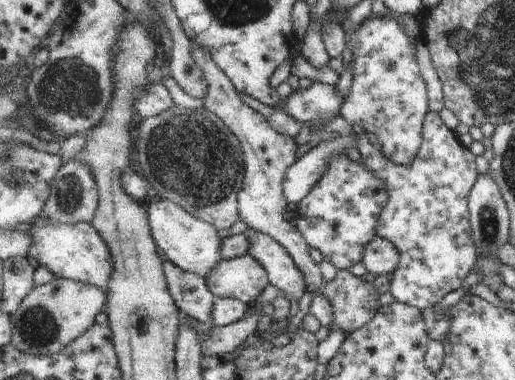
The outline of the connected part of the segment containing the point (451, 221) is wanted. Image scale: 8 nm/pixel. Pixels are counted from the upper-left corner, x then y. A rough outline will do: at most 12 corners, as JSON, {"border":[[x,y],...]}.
{"border":[[430,110],[411,166],[358,143],[387,185],[376,227],[398,302],[434,308],[477,265],[476,155]]}

